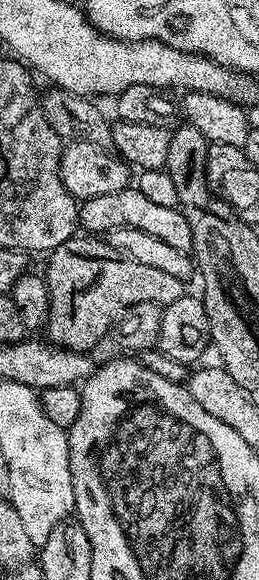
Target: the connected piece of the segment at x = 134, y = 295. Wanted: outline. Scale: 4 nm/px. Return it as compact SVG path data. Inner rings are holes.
M75 237L49 252L44 270L48 285L50 312L44 328L45 338L65 351L93 352L94 346L115 330L124 312L141 303L165 305L184 293L183 280L124 257L102 237Z

